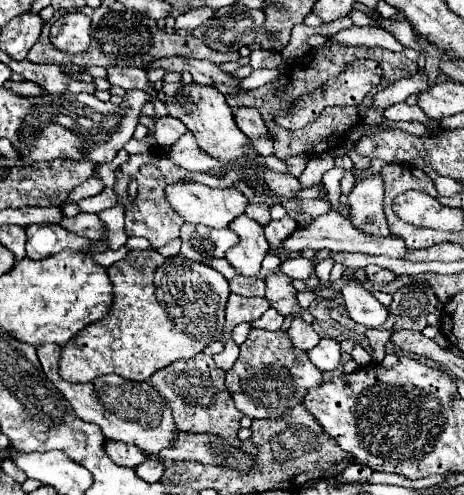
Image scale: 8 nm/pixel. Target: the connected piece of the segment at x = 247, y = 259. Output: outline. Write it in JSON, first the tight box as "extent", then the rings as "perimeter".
{"extent":[225,214,269,276],"perimeter":[[[241,214],[229,224],[229,230],[233,230],[239,236],[239,244],[235,248],[229,248],[225,252],[225,258],[229,260],[229,264],[235,266],[237,274],[257,276],[261,270],[261,262],[269,252],[263,226]]]}

